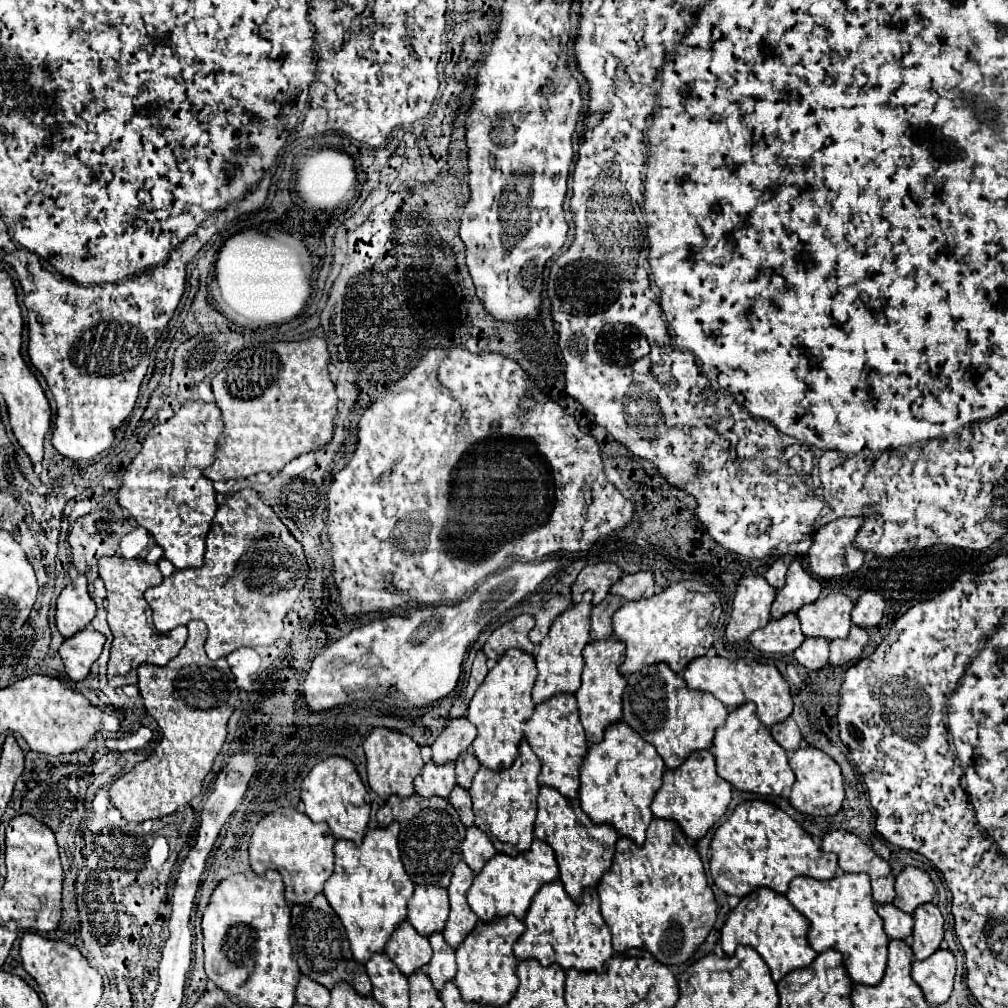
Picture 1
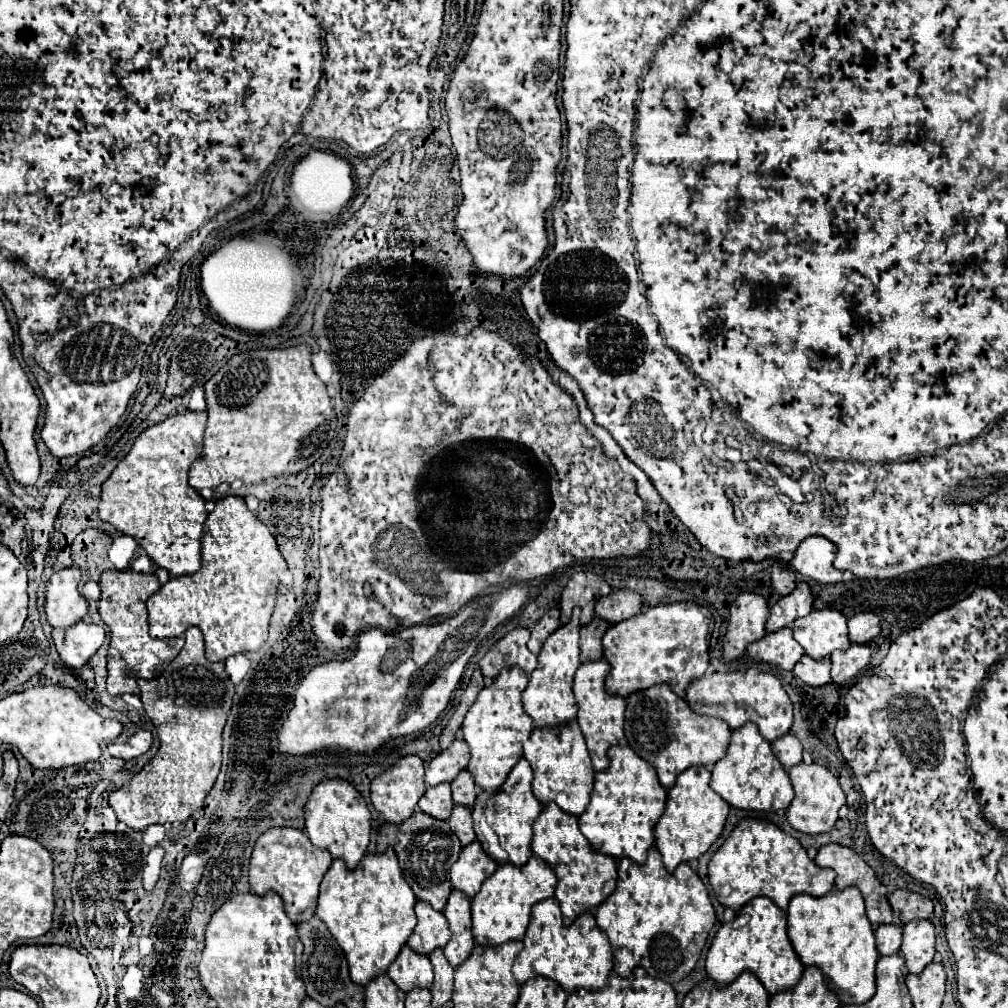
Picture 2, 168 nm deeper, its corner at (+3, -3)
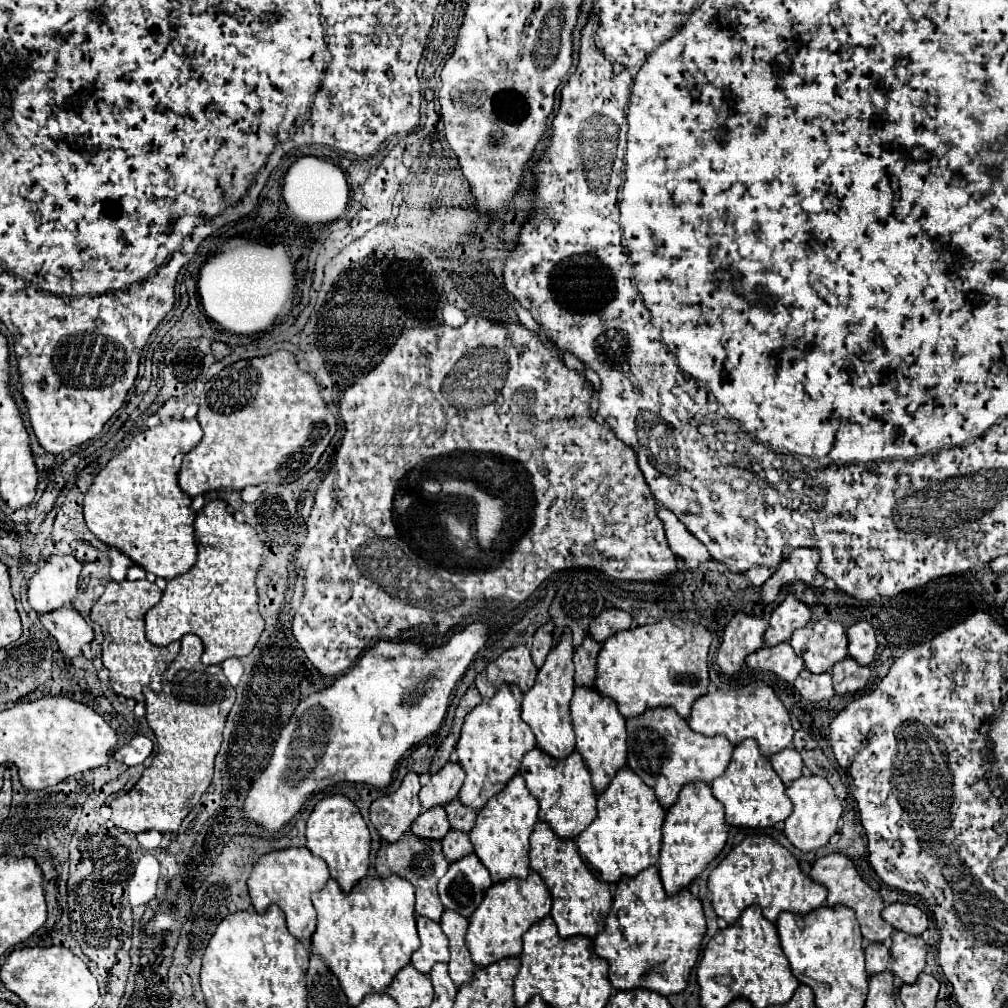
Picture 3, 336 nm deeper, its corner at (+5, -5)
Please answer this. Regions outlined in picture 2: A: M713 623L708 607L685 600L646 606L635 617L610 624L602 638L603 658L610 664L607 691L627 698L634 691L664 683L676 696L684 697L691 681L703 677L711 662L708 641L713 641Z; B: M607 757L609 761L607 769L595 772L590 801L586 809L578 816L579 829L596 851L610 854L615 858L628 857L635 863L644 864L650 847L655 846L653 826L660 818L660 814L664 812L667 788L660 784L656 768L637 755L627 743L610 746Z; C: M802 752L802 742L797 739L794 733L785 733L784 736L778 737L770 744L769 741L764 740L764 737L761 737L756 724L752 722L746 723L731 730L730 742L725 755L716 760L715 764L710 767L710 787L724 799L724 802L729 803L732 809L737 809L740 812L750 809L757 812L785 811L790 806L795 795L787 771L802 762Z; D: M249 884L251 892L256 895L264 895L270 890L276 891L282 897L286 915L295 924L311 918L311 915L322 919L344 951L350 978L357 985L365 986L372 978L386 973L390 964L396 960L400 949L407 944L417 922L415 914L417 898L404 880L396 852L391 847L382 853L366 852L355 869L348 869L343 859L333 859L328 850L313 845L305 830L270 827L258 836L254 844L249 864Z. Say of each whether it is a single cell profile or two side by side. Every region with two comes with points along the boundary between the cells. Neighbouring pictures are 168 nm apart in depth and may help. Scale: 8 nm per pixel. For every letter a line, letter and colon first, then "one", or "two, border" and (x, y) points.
A: one
B: one
C: two, border (771, 744), (773, 754), (786, 771)
D: two, border (333, 859), (323, 874), (318, 887), (315, 914)

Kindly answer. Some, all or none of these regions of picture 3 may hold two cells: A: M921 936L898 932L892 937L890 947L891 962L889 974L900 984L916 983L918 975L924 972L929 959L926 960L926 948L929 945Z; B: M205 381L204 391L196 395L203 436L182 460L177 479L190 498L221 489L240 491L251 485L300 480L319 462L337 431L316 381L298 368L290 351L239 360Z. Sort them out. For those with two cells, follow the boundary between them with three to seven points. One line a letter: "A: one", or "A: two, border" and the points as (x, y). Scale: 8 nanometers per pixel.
A: one
B: one

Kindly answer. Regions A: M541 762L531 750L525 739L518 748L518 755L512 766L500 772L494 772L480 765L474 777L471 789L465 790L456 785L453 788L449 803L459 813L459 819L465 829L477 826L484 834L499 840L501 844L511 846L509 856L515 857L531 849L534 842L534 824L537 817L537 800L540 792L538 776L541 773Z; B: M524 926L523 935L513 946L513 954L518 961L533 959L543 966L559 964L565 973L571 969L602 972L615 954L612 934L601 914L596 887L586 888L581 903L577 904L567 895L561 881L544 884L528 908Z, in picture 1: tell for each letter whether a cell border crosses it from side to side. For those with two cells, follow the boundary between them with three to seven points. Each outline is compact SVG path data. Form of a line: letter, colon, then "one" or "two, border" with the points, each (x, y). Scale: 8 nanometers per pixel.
A: two, border (469, 791), (471, 808), (474, 824)
B: one

